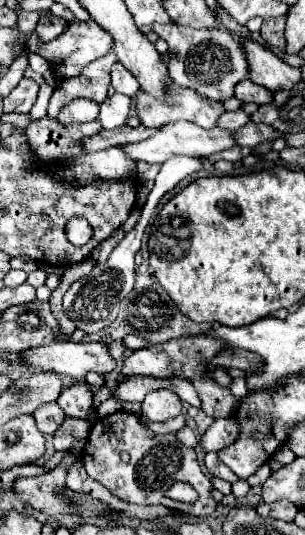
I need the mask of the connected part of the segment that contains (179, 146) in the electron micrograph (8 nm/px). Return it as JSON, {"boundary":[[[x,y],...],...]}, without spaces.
{"boundary":[[[171,122],[171,124],[163,124],[157,134],[153,134],[147,140],[135,142],[135,144],[123,144],[121,150],[125,152],[127,158],[131,158],[133,162],[147,162],[147,164],[163,164],[173,156],[193,156],[193,158],[201,158],[201,156],[211,156],[215,152],[221,152],[225,148],[231,148],[233,144],[233,136],[227,130],[221,128],[211,128],[205,130],[193,122]]]}

